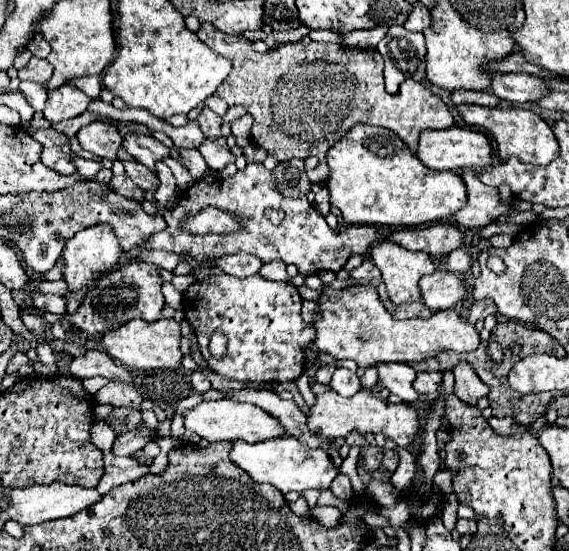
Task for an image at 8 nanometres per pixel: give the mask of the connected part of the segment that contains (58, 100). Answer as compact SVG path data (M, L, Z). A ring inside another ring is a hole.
M65 84L65 86L59 86L57 90L49 92L47 106L45 106L43 114L51 124L69 120L69 118L83 114L87 110L89 102L91 102L91 98L85 96L79 88Z

